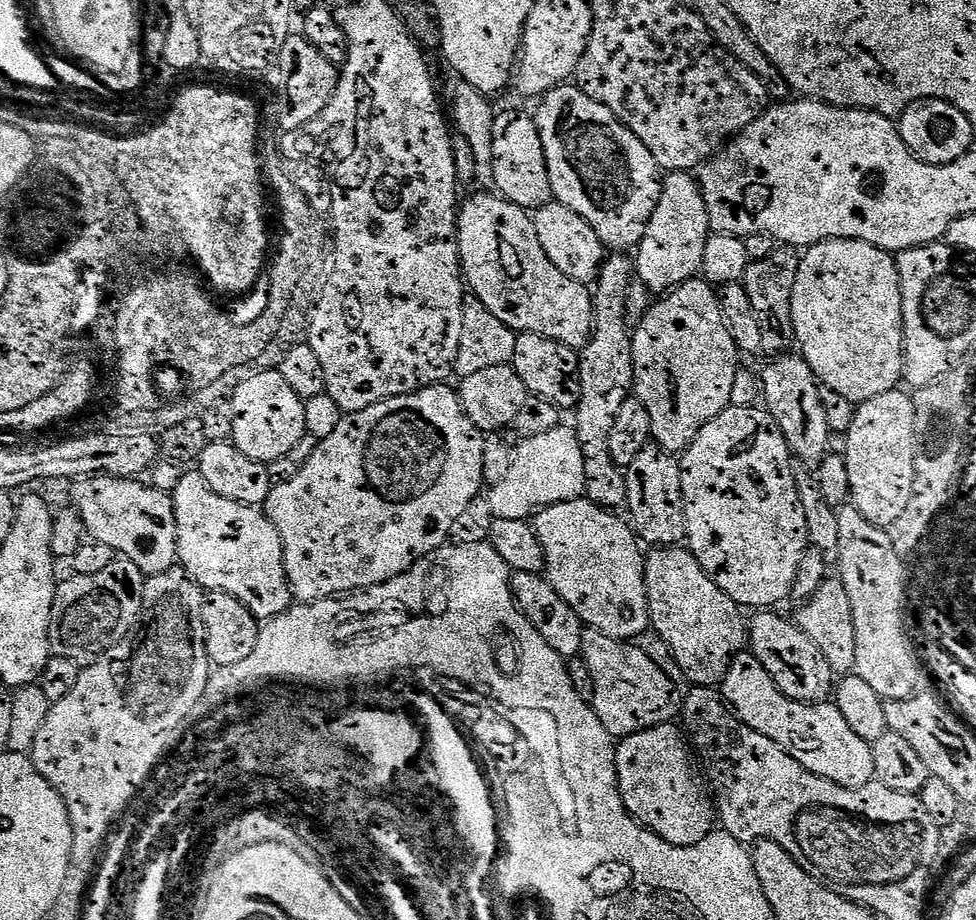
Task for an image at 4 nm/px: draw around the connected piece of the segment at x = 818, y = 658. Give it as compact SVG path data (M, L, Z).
M760 610L751 617L746 628L746 640L752 655L762 662L766 674L778 686L786 698L803 704L819 704L827 701L834 692L834 673L826 654L818 650L812 639L797 628L791 619L783 620L776 610Z

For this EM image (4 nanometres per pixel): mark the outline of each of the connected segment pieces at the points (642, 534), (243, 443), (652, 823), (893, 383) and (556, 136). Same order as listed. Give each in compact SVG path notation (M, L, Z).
M655 446L645 447L626 468L624 485L627 515L637 537L645 545L676 546L685 539L686 518L680 462L673 453Z
M278 370L253 371L245 380L244 388L237 386L231 393L230 440L246 458L272 466L306 436L305 401Z
M675 723L659 724L633 736L623 737L616 746L618 786L626 810L643 828L650 829L658 838L679 848L694 846L714 831L714 804L702 780L700 785L700 780L692 769L692 760L694 764L689 741Z
M824 240L813 244L801 255L798 266L798 278L792 287L792 330L798 352L809 364L816 379L823 387L834 390L834 394L842 394L842 398L853 402L861 402L886 394L901 383L904 374L904 327L902 326L902 294L898 282L896 257L893 253L883 252L880 248L870 246L861 240Z
M565 82L558 88L551 88L550 91L544 93L542 99L537 104L540 105L537 106L536 112L534 111L534 119L542 138L542 146L546 154L546 166L550 174L550 186L552 187L555 203L565 204L570 210L574 210L574 214L582 217L602 238L607 237L607 232L624 232L627 228L634 227L635 224L635 235L637 237L644 236L646 234L646 226L650 222L650 218L660 201L660 190L662 187L662 170L654 162L654 154L650 154L650 150L646 150L646 146L642 146L642 142L638 137L610 109L602 106L602 102L590 98L582 89L577 88L575 83Z

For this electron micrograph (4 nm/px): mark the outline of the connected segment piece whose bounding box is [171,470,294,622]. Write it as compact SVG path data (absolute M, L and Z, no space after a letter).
M199 471L188 472L171 493L176 515L176 555L185 572L208 592L225 592L246 605L257 621L265 622L294 604L284 569L284 547L275 526L259 507L239 504L209 490Z

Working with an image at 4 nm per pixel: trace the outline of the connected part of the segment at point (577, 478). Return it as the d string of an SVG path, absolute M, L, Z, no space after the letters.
M559 426L537 436L521 439L520 442L521 444L518 444L515 449L509 472L505 474L504 480L497 482L500 492L496 492L496 496L500 496L500 512L504 512L502 519L527 521L529 518L535 517L541 508L549 508L552 504L561 504L567 500L579 500L585 495L586 466L582 458L582 446L571 427Z

